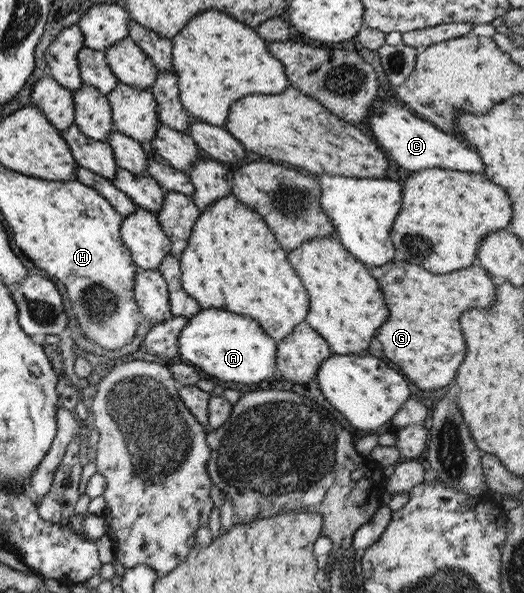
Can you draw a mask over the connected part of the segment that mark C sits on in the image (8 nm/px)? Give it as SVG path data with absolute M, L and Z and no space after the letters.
M387 102L381 106L375 106L370 110L366 122L369 123L369 130L375 136L377 144L407 173L427 170L426 168L483 173L484 164L473 148L455 139L453 135L434 127L428 121L417 118L401 106Z

